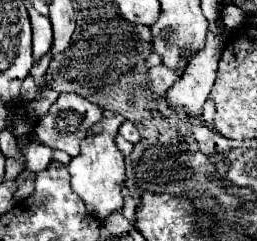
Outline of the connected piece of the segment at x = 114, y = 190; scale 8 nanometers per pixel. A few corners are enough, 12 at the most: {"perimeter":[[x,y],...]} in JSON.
{"perimeter":[[105,110],[67,166],[97,220],[123,206],[123,116]]}

